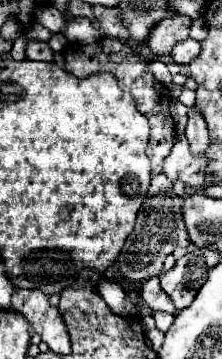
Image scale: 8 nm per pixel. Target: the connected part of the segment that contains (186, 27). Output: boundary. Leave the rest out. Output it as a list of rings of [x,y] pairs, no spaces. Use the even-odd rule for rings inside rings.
[[[169,16],[163,22],[159,22],[159,26],[155,26],[155,34],[151,34],[151,38],[147,40],[147,46],[151,48],[153,54],[159,56],[169,56],[173,46],[185,38],[189,38],[189,30],[191,30],[191,18],[187,16]]]

